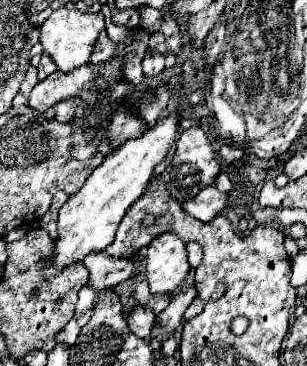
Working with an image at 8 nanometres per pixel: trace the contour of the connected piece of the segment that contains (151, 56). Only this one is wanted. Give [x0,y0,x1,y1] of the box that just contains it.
[141,51,165,75]

